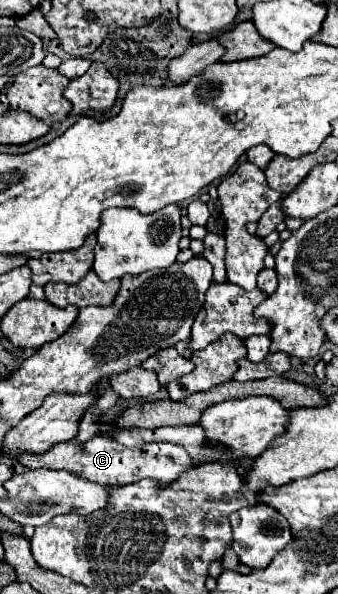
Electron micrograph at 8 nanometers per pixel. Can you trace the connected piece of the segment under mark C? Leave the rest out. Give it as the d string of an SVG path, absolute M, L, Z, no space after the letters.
M106 434L94 436L88 442L62 442L52 446L44 454L18 454L18 460L36 470L36 468L52 468L52 470L68 470L76 472L80 478L104 484L104 486L124 486L140 482L140 478L150 478L158 482L160 488L170 486L176 478L180 478L184 472L194 468L192 458L188 452L174 444L144 444L142 448L126 448L122 444L116 444Z

